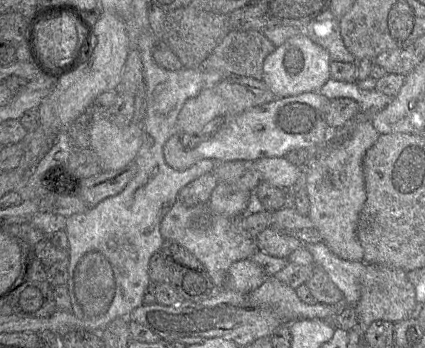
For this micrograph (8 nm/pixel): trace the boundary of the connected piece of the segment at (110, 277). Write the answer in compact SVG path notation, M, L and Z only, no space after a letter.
M151 30L143 32L137 43L144 70L144 82L147 93L146 115L142 120L142 143L133 161L136 173L127 186L117 195L102 200L83 213L67 217L65 231L69 242L69 267L67 289L70 296L70 311L81 322L81 328L100 332L108 323L119 317L127 317L135 308L143 304L143 297L150 283L148 264L150 257L159 251L164 242L160 233L160 224L169 209L178 201L179 191L200 176L213 172L217 162L204 159L183 171L171 168L165 161L163 146L174 134L178 134L177 117L189 96L189 86L195 83L203 90L215 91L223 98L221 118L230 118L247 109L276 100L276 96L263 82L251 77L230 73L205 72L197 67L169 71L160 67L152 57L152 47L156 36Z

